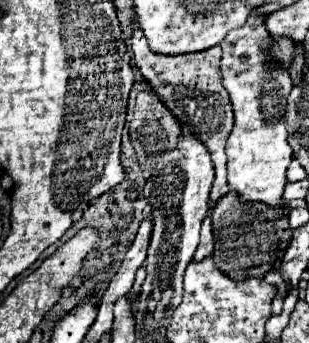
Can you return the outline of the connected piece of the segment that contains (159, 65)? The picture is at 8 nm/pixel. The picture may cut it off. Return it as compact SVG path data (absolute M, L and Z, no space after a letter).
M134 26L132 34L132 52L138 70L150 82L154 92L160 96L164 106L178 118L182 130L186 134L198 136L208 152L212 154L214 162L215 179L210 191L209 199L216 203L223 195L229 192L227 182L227 162L228 158L224 154L224 144L230 136L232 130L232 104L228 98L226 88L220 82L220 46L214 46L210 50L194 52L194 54L184 54L184 56L160 56L150 52L148 42L138 28Z

